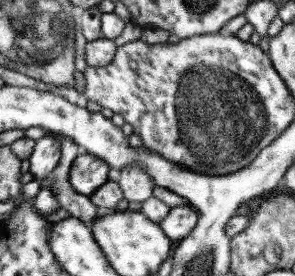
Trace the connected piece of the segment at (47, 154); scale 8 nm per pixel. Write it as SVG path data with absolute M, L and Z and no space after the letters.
M50 136L36 141L34 152L29 158L30 172L34 179L48 178L58 168L62 157L60 141Z

